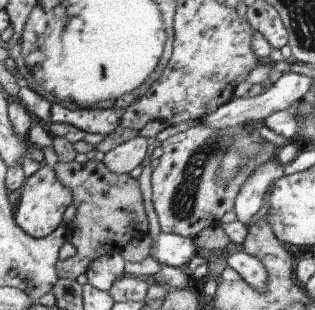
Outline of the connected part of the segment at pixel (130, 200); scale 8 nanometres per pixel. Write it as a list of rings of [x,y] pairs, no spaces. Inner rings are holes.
[[[75,160],[70,163],[58,162],[54,169],[59,181],[75,194],[72,203],[78,211],[67,231],[76,255],[66,261],[59,261],[59,278],[76,280],[81,274],[87,273],[98,257],[120,253],[132,239],[138,238],[138,233],[145,235],[150,219],[146,219],[140,185],[130,175],[111,173],[103,162],[94,160],[87,160],[84,164]],[[136,219],[140,219],[140,223]]]

